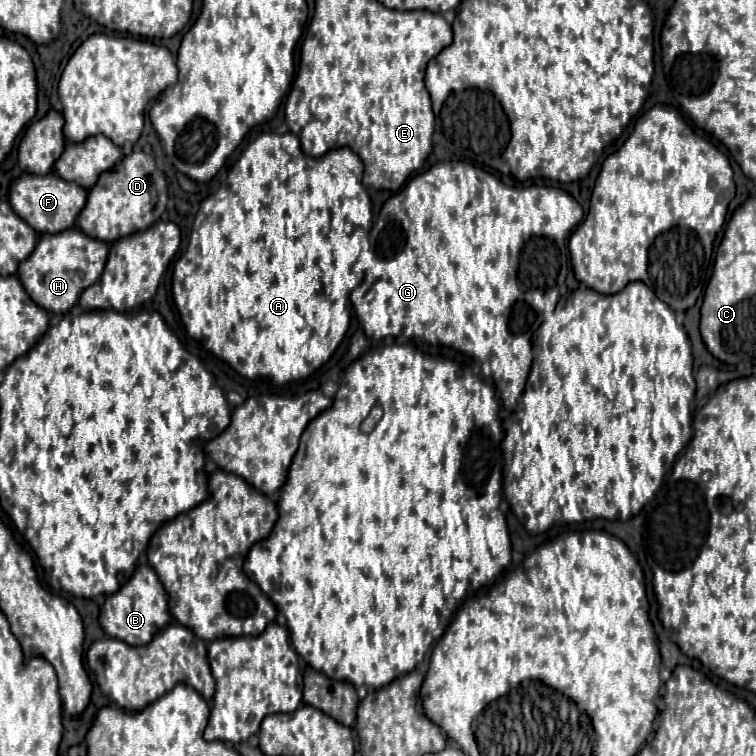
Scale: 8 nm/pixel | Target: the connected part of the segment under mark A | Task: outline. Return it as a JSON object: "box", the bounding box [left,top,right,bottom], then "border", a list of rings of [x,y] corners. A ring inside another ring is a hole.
{"box":[173,133,373,383],"border":[[[261,133],[257,139],[253,139],[239,155],[239,159],[233,163],[227,183],[207,197],[193,219],[189,245],[185,253],[177,259],[173,267],[173,299],[179,309],[181,321],[187,327],[187,333],[199,341],[205,349],[209,349],[219,359],[227,361],[233,369],[237,369],[241,375],[253,379],[253,377],[271,377],[275,383],[289,383],[297,379],[305,379],[313,371],[317,371],[337,349],[341,343],[349,319],[351,319],[351,301],[349,293],[355,285],[363,281],[363,273],[369,269],[373,261],[373,251],[369,247],[369,227],[371,227],[371,201],[369,195],[361,183],[363,177],[363,163],[361,159],[347,147],[343,149],[331,149],[323,157],[309,157],[301,151],[299,141],[293,133],[277,135],[277,133]]]}

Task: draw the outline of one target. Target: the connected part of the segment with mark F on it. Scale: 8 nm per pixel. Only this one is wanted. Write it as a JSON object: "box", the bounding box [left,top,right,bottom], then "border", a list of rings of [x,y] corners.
{"box":[9,173,87,233],"border":[[[23,173],[15,181],[11,181],[9,203],[15,209],[15,213],[23,217],[23,221],[31,225],[37,233],[61,233],[75,225],[79,211],[87,203],[87,191],[71,181],[63,181],[55,173],[49,175]]]}

